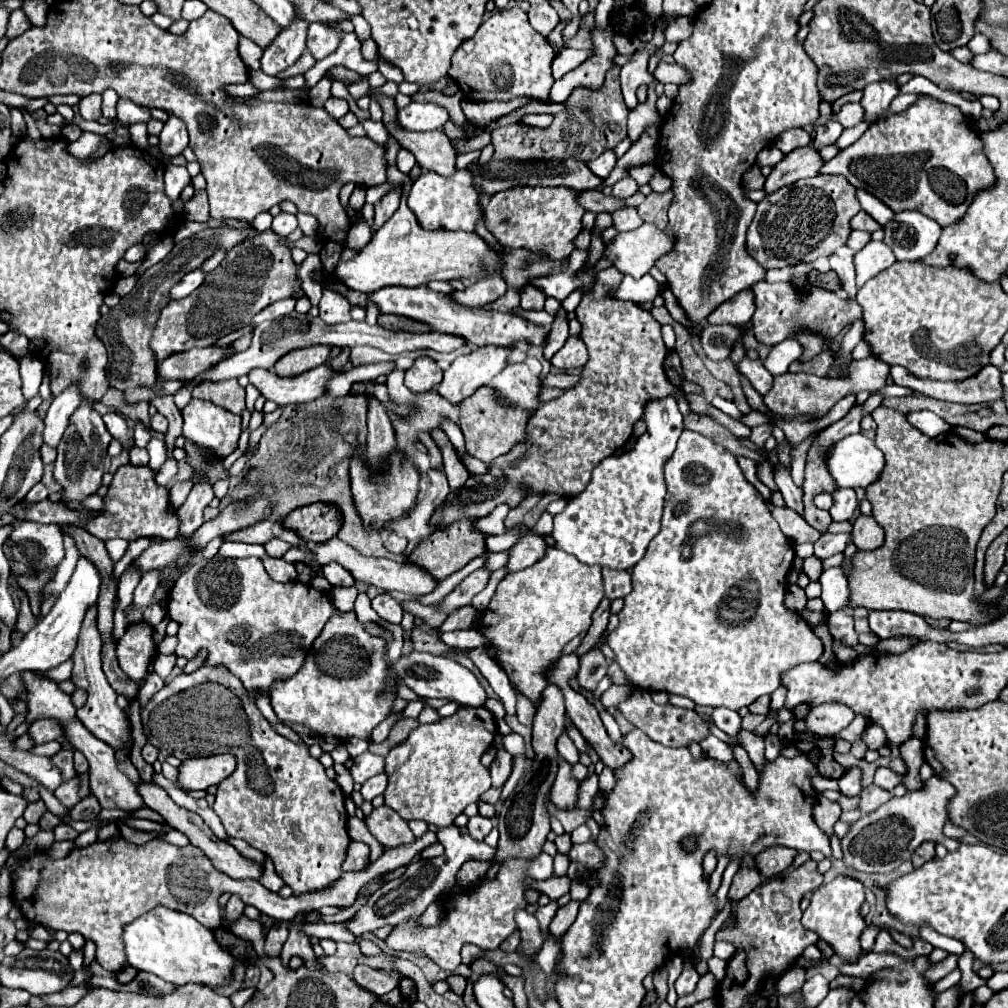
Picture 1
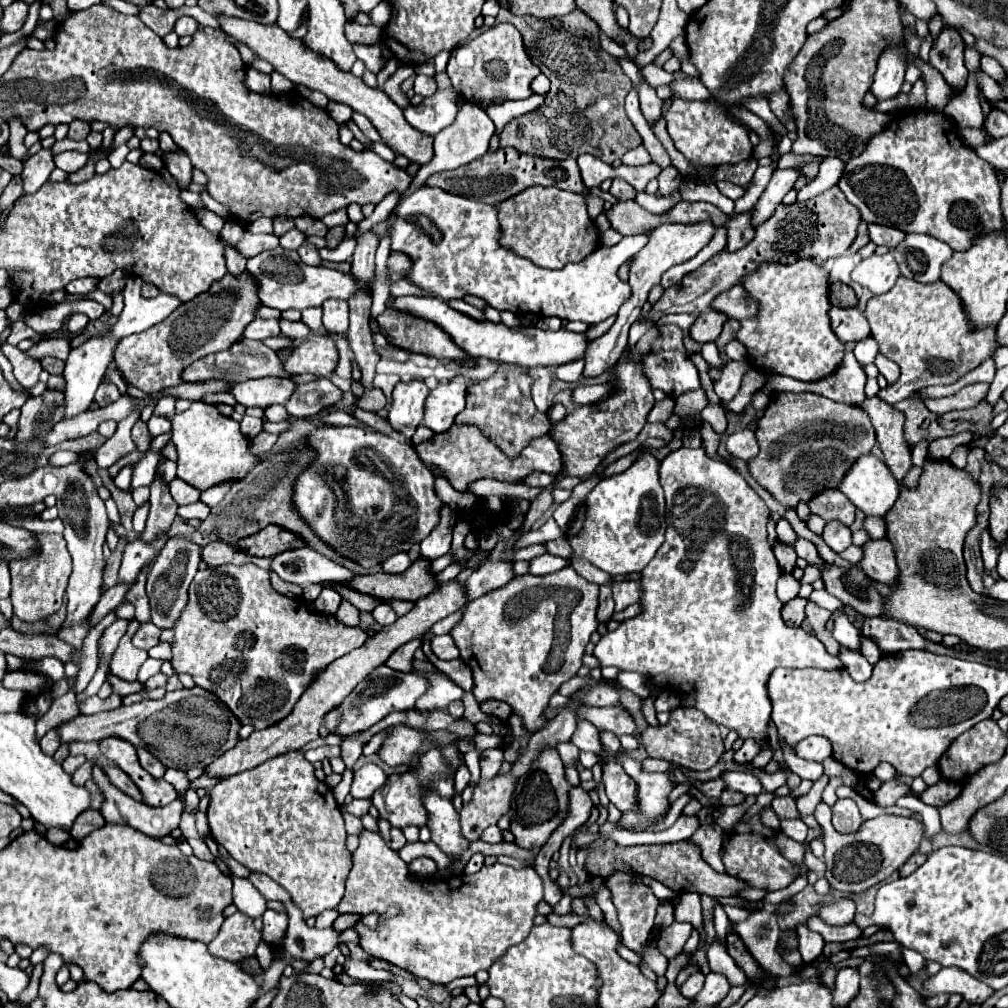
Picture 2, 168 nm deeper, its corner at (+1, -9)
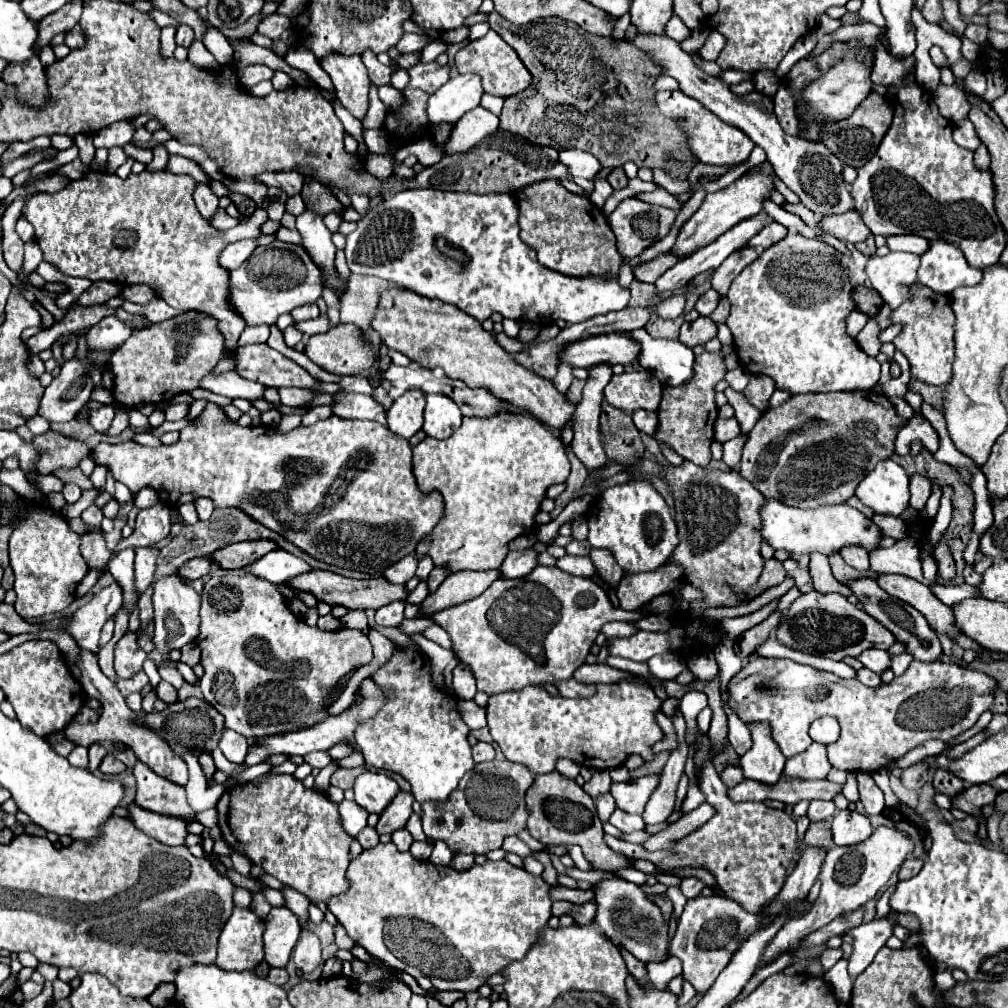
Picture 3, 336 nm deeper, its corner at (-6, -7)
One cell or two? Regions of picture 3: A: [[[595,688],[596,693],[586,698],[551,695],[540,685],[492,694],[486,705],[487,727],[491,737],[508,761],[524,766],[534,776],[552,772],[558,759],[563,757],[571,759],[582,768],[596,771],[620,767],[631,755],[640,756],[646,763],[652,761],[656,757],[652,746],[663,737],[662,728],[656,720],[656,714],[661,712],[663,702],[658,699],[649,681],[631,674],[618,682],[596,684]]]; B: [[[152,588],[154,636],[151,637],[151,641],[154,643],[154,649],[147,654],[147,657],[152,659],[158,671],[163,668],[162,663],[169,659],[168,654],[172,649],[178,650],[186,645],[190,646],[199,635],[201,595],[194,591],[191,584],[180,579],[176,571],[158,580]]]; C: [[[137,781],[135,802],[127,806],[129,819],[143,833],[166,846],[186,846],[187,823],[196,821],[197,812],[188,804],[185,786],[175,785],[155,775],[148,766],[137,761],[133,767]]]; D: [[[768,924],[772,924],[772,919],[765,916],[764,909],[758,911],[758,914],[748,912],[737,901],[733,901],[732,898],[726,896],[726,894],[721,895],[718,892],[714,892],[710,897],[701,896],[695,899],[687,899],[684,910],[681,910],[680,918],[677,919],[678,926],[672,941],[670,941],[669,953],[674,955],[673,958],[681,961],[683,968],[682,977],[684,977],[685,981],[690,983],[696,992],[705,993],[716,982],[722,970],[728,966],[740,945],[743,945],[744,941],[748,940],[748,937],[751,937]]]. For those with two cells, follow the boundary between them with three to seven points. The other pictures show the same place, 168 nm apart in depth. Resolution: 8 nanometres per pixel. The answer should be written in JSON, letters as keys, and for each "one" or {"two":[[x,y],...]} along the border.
{"A":"one","B":"one","C":{"two":[[134,804],[152,812],[176,816],[186,824]]},"D":"one"}

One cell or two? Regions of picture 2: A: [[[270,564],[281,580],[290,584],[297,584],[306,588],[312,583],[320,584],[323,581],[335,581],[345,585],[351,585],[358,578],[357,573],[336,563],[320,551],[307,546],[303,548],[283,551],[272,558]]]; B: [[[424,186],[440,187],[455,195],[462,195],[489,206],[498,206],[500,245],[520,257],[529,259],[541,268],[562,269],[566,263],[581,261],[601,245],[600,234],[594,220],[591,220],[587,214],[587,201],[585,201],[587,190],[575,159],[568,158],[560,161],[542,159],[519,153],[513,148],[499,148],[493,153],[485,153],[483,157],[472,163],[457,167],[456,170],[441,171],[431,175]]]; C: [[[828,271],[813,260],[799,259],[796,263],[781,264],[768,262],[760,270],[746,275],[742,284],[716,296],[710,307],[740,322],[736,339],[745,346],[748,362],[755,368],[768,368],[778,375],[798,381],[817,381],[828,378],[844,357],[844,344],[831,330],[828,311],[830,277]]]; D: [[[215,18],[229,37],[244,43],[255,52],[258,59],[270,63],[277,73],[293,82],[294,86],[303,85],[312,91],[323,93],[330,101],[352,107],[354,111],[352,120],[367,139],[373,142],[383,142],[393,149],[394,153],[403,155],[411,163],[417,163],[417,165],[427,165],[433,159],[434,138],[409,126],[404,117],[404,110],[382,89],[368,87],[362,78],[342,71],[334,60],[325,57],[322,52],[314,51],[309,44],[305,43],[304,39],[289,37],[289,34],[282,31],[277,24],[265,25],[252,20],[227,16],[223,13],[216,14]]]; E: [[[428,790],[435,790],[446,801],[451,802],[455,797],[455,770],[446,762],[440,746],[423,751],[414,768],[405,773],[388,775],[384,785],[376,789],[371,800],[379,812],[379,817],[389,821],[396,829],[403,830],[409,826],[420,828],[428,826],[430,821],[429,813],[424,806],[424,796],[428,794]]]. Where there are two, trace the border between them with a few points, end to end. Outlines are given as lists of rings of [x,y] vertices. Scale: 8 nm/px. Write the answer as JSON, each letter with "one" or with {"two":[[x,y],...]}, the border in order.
{"A":"one","B":{"two":[[586,192],[573,192],[553,186],[534,185],[525,188],[497,205]]},"C":{"two":[[742,284],[745,290],[759,304],[759,312],[754,318],[744,319],[740,322]]},"D":{"two":[[354,112],[360,112],[374,126],[382,141]]},"E":"one"}

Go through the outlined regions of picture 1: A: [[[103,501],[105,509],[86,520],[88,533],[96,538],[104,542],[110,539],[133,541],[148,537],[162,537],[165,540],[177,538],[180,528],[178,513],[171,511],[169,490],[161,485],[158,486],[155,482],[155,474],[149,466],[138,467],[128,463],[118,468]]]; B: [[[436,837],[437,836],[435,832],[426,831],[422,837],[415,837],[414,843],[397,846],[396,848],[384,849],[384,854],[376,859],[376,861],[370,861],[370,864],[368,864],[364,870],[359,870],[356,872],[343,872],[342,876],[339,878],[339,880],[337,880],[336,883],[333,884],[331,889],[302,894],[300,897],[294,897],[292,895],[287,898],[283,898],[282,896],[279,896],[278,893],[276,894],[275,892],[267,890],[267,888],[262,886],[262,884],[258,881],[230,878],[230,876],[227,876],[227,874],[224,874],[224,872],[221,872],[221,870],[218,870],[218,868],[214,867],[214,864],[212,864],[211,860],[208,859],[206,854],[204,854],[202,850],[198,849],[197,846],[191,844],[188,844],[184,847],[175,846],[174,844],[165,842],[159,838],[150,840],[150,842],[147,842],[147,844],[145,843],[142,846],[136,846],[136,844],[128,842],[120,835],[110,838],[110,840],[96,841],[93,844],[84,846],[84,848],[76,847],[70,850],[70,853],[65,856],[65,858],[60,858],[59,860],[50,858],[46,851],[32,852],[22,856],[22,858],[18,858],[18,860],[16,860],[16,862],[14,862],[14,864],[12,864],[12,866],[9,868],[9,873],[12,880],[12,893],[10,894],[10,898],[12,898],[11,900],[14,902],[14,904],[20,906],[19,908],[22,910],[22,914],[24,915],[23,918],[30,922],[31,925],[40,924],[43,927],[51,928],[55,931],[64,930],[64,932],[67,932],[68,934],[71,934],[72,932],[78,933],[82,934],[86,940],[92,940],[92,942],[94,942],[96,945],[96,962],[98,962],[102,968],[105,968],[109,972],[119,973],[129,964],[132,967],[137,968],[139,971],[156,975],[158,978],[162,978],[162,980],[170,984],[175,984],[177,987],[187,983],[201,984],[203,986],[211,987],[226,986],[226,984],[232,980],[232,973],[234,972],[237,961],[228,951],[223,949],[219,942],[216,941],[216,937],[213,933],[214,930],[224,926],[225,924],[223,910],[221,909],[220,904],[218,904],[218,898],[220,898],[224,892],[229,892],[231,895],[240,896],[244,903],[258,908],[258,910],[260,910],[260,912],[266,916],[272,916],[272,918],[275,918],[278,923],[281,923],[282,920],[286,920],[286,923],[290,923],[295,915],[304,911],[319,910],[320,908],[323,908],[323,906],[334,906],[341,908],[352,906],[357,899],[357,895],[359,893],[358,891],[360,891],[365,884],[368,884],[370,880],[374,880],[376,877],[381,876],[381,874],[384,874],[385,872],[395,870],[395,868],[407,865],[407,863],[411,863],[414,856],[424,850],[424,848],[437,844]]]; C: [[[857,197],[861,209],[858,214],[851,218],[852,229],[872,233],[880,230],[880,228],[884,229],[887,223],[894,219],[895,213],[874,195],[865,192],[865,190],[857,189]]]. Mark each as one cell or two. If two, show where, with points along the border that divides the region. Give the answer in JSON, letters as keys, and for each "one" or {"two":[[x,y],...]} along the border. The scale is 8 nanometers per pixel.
{"A":"one","B":{"two":[[213,930],[187,913],[155,905],[123,928],[122,944],[128,963]]},"C":{"two":[[860,209],[863,209],[882,227]]}}

